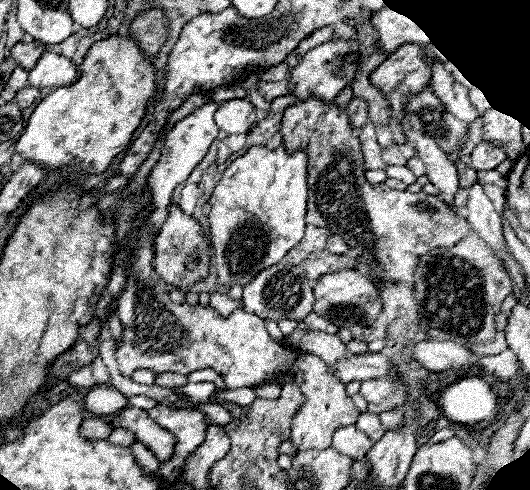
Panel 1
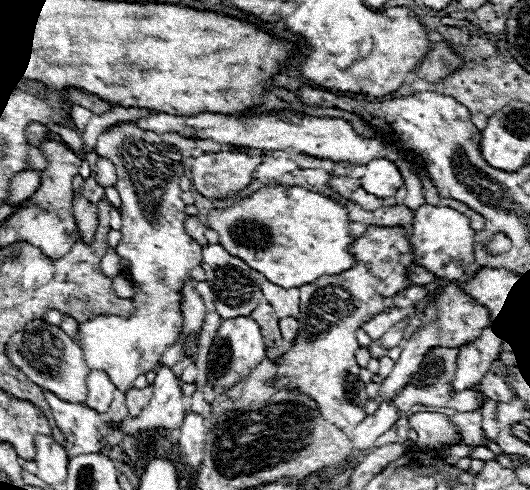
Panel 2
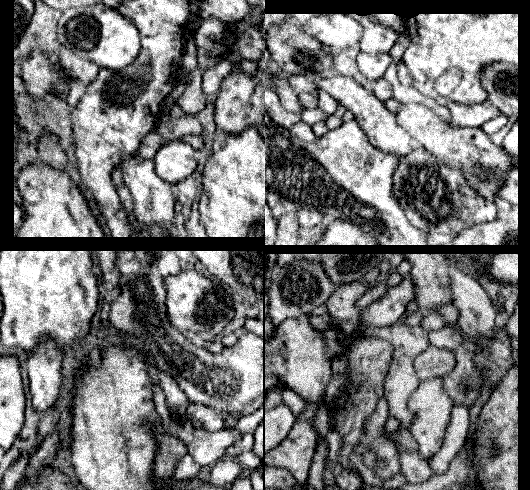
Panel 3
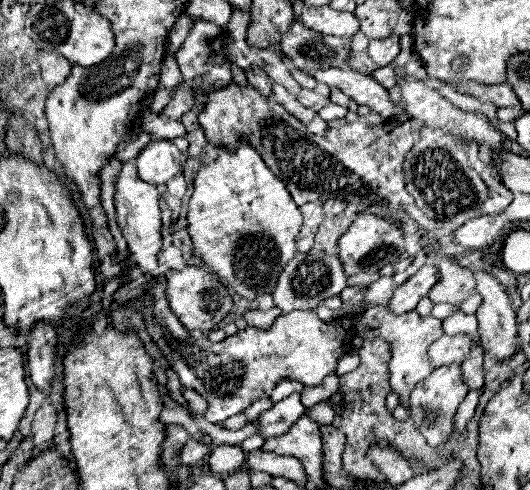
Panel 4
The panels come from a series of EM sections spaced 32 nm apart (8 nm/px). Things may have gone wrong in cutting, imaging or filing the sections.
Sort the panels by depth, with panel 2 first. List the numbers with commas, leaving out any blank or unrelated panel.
2, 1, 4, 3

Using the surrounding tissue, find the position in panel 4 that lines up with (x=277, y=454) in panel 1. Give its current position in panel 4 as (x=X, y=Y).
(x=390, y=411)

